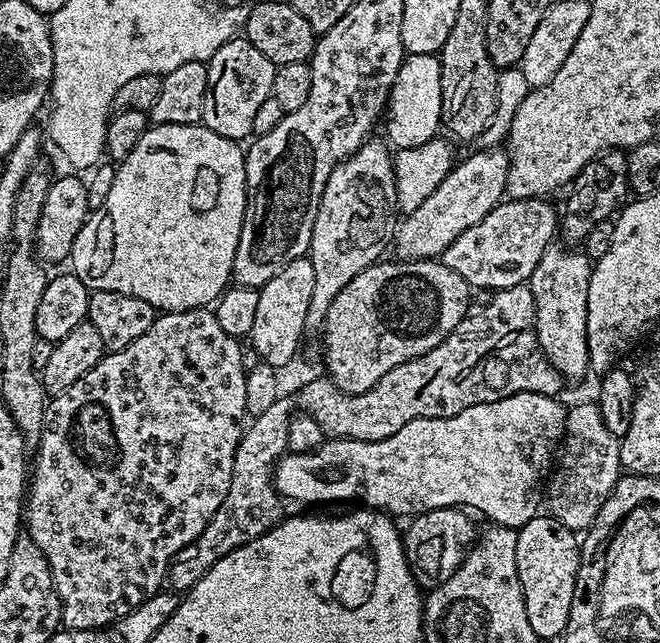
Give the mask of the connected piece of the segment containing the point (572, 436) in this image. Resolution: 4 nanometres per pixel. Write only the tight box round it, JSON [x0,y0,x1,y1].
[546,403,622,530]

